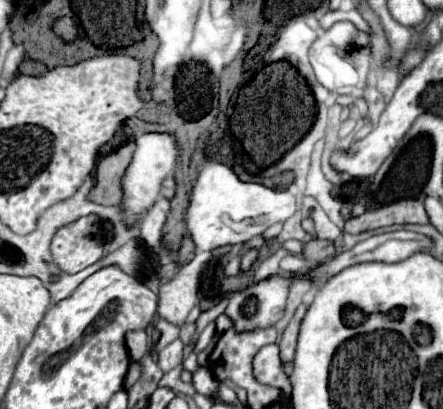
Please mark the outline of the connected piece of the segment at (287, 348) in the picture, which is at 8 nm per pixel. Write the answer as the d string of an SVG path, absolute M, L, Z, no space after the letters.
M301 304L295 312L295 316L291 318L289 326L285 328L283 336L281 336L281 342L279 342L279 348L281 348L281 362L287 364L287 362L293 362L293 356L295 356L295 346L297 346L297 332L299 332L299 324L303 320L303 314L307 312L307 306Z

